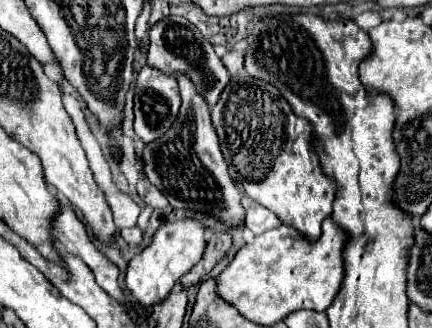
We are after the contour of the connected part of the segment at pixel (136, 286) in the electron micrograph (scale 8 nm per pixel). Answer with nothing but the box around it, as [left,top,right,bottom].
[125,220,207,310]

